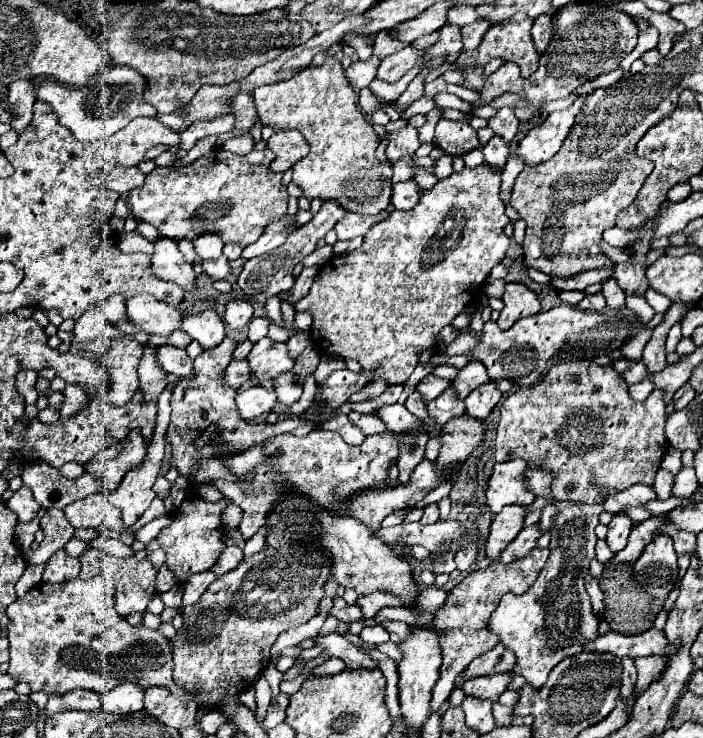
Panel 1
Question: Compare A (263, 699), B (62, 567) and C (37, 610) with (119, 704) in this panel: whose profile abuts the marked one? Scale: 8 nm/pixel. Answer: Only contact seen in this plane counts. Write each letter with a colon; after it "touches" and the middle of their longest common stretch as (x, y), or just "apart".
A: apart
B: apart
C: touches (122, 683)

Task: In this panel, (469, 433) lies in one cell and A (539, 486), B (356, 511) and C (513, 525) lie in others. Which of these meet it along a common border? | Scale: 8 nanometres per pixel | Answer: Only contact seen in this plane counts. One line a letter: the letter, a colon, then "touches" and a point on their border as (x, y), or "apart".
A: apart
B: touches (442, 467)
C: apart

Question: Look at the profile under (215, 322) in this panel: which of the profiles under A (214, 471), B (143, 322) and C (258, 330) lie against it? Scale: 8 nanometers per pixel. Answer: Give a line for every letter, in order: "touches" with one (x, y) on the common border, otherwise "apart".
A: touches (215, 346)
B: touches (181, 320)
C: apart

